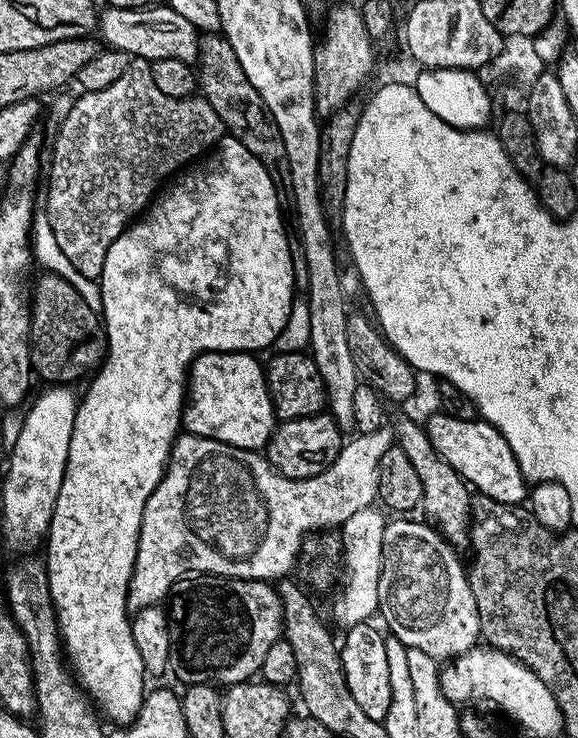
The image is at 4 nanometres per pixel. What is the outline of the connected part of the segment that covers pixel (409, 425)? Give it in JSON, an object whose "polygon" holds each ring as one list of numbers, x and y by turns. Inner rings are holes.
{"polygon":[[400,416,394,423,394,444,410,458,414,471,422,482,422,508,428,511,427,519,431,521,437,532,457,550,467,549,470,544,470,525,472,523,472,496,469,485,434,450,428,437,427,427,423,423,415,424,408,416]]}

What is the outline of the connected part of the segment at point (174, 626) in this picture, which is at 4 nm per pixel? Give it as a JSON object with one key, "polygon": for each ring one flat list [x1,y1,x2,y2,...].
{"polygon":[[193,575,185,578,172,587,166,597,166,611,168,613,168,629,170,630,170,662,168,663,171,675,176,675,181,680,181,685,189,684,215,684,227,686,229,684,243,684,251,681,259,673,264,655,274,646,274,642,281,639,284,626,284,611,280,601,279,591,267,580,237,580,235,576,205,576]]}

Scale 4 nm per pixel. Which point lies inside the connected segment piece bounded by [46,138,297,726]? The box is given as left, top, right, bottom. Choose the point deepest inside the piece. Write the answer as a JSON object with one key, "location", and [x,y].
{"location":[206,268]}

